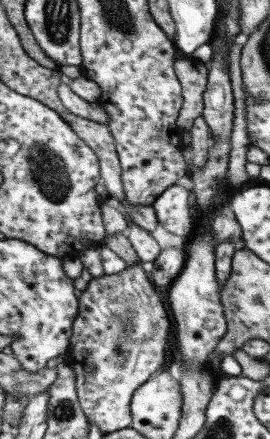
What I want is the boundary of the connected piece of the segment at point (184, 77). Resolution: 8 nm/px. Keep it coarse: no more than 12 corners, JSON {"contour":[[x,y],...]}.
{"contour":[[189,56],[172,66],[182,89],[176,125],[201,116],[206,66]]}

